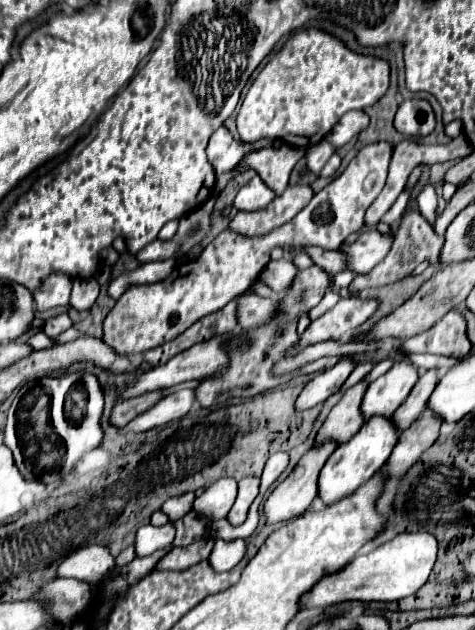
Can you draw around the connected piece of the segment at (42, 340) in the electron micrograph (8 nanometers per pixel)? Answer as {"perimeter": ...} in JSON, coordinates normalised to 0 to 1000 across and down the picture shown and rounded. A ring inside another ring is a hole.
{"perimeter":[[[82,525],[72,533],[67,533],[57,541],[57,546],[61,546],[72,556],[86,556],[118,548],[116,541],[99,535],[91,525]],[[69,541],[74,544],[69,544]]]}

